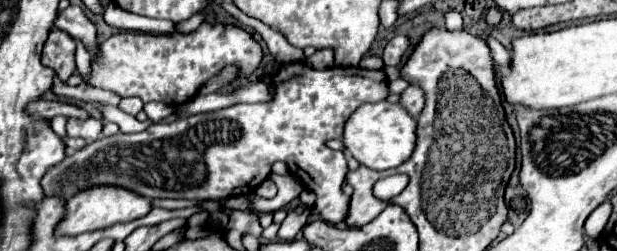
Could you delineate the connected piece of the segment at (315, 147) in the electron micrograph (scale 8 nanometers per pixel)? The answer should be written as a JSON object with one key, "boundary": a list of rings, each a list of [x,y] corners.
{"boundary":[[[294,62],[285,63],[283,67],[273,76],[273,87],[275,89],[275,95],[273,95],[273,101],[271,103],[255,103],[255,105],[247,105],[247,103],[237,103],[237,105],[231,105],[231,107],[225,107],[225,109],[219,109],[219,111],[211,111],[211,113],[199,113],[199,115],[191,115],[191,117],[181,117],[181,119],[175,119],[171,123],[155,123],[151,125],[149,129],[141,131],[141,133],[117,133],[117,135],[111,135],[111,137],[101,137],[99,141],[93,141],[89,145],[85,145],[83,149],[77,149],[75,153],[67,155],[61,163],[49,167],[45,171],[45,175],[41,177],[41,187],[43,187],[43,195],[45,197],[61,197],[61,199],[69,199],[73,195],[77,195],[79,191],[83,189],[91,189],[91,187],[99,187],[99,185],[111,185],[111,187],[123,187],[123,189],[129,189],[141,197],[147,197],[147,199],[155,199],[155,197],[167,197],[167,199],[225,199],[225,197],[231,197],[231,195],[247,195],[251,191],[255,191],[255,187],[267,179],[267,175],[271,173],[271,165],[275,161],[285,161],[289,165],[289,171],[293,177],[297,177],[307,189],[311,189],[317,199],[315,199],[315,211],[327,221],[327,223],[339,223],[347,217],[347,207],[349,207],[349,197],[343,195],[341,191],[341,185],[345,181],[345,175],[347,175],[347,159],[341,151],[333,151],[325,145],[327,139],[341,139],[341,133],[343,133],[343,125],[349,117],[349,113],[353,113],[359,105],[365,105],[365,103],[377,103],[377,101],[383,101],[387,97],[387,79],[385,79],[385,71],[369,71],[369,69],[359,69],[359,67],[329,67],[329,69],[313,69],[309,67],[307,63]]]}

